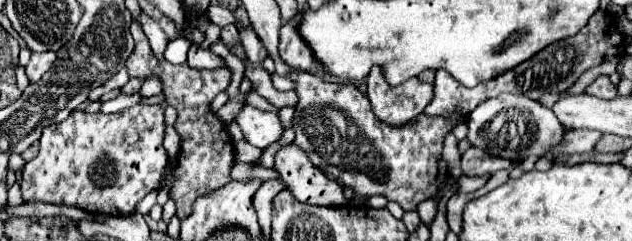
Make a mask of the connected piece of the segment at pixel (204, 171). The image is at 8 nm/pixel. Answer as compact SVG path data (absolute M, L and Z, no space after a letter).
M137 21L131 25L131 35L135 39L135 51L127 59L127 73L129 77L137 79L149 79L151 75L157 75L163 81L163 95L167 105L177 109L177 121L175 131L181 137L181 151L177 159L177 167L173 171L175 181L169 189L169 197L177 205L177 217L183 221L189 211L193 211L193 203L197 197L207 195L209 191L215 191L217 187L225 187L225 183L231 181L231 167L235 161L233 153L233 139L227 133L227 125L213 115L211 101L217 93L225 91L231 81L231 73L227 67L217 69L191 69L187 65L171 65L167 61L157 61L153 55L149 41Z

